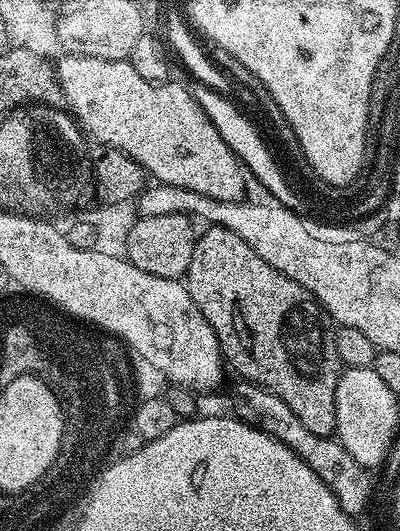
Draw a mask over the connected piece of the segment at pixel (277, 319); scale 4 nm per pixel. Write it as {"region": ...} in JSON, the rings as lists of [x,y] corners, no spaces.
{"region":[[[208,226],[207,232],[200,234],[195,241],[193,261],[185,276],[185,286],[193,297],[197,309],[209,321],[213,333],[219,342],[219,349],[228,368],[239,374],[240,380],[256,383],[269,393],[277,393],[293,413],[309,429],[309,433],[335,435],[335,394],[337,381],[344,365],[337,357],[335,331],[329,329],[323,335],[324,312],[317,300],[297,281],[285,277],[269,261],[261,261],[237,233],[224,227]]]}

